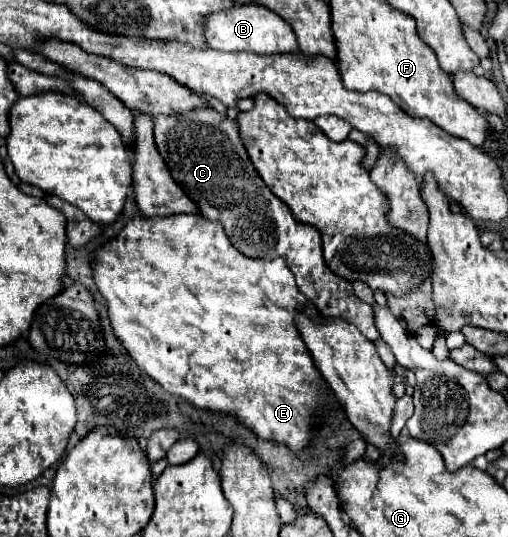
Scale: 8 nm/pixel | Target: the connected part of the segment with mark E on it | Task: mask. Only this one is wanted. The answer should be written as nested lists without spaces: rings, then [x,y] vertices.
[[[181,213],[181,215],[151,217],[151,219],[147,219],[143,215],[135,215],[113,239],[105,241],[99,249],[93,251],[93,279],[95,279],[99,293],[105,299],[109,321],[111,321],[115,337],[127,349],[131,359],[149,377],[153,377],[165,391],[175,393],[197,407],[211,409],[215,413],[231,413],[241,423],[251,427],[261,439],[273,439],[277,443],[287,443],[287,447],[293,453],[297,453],[297,455],[303,453],[303,447],[311,441],[313,419],[317,417],[321,403],[325,403],[325,399],[327,399],[327,389],[325,389],[325,383],[323,383],[323,379],[321,379],[321,375],[319,375],[319,371],[317,371],[317,367],[307,351],[307,345],[303,343],[301,333],[295,325],[295,311],[309,311],[309,315],[313,315],[317,309],[300,292],[295,279],[293,279],[293,273],[285,265],[285,259],[277,257],[273,261],[265,261],[265,259],[249,259],[249,257],[241,255],[229,243],[221,223],[209,221],[201,215]]]

